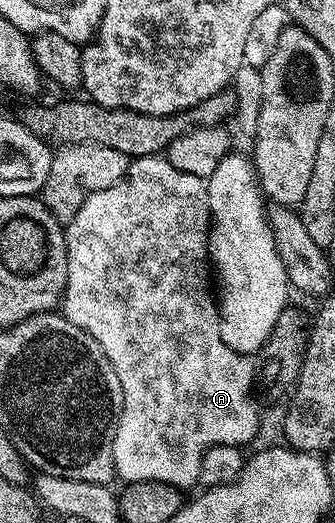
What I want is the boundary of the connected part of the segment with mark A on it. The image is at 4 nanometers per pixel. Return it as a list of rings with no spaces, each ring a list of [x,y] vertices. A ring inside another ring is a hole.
[[[151,154],[145,158],[131,159],[123,180],[110,188],[102,188],[102,192],[91,194],[81,206],[77,206],[76,215],[66,223],[64,239],[68,253],[68,279],[62,299],[62,316],[70,320],[70,324],[94,336],[94,340],[98,340],[102,352],[106,352],[106,360],[114,364],[118,384],[122,384],[118,425],[115,427],[116,435],[113,438],[111,435],[110,438],[116,478],[119,481],[122,480],[121,483],[161,482],[167,486],[175,486],[181,492],[187,491],[187,486],[197,485],[200,482],[204,453],[211,446],[244,448],[260,430],[260,410],[256,407],[255,400],[251,398],[252,386],[254,390],[254,383],[258,378],[254,366],[252,370],[253,359],[247,354],[234,352],[234,348],[230,348],[226,340],[222,340],[218,302],[214,297],[213,287],[210,285],[208,232],[211,220],[207,181],[198,176],[190,176],[190,172],[178,172],[178,168],[174,168],[174,164],[170,164],[167,157]]]

